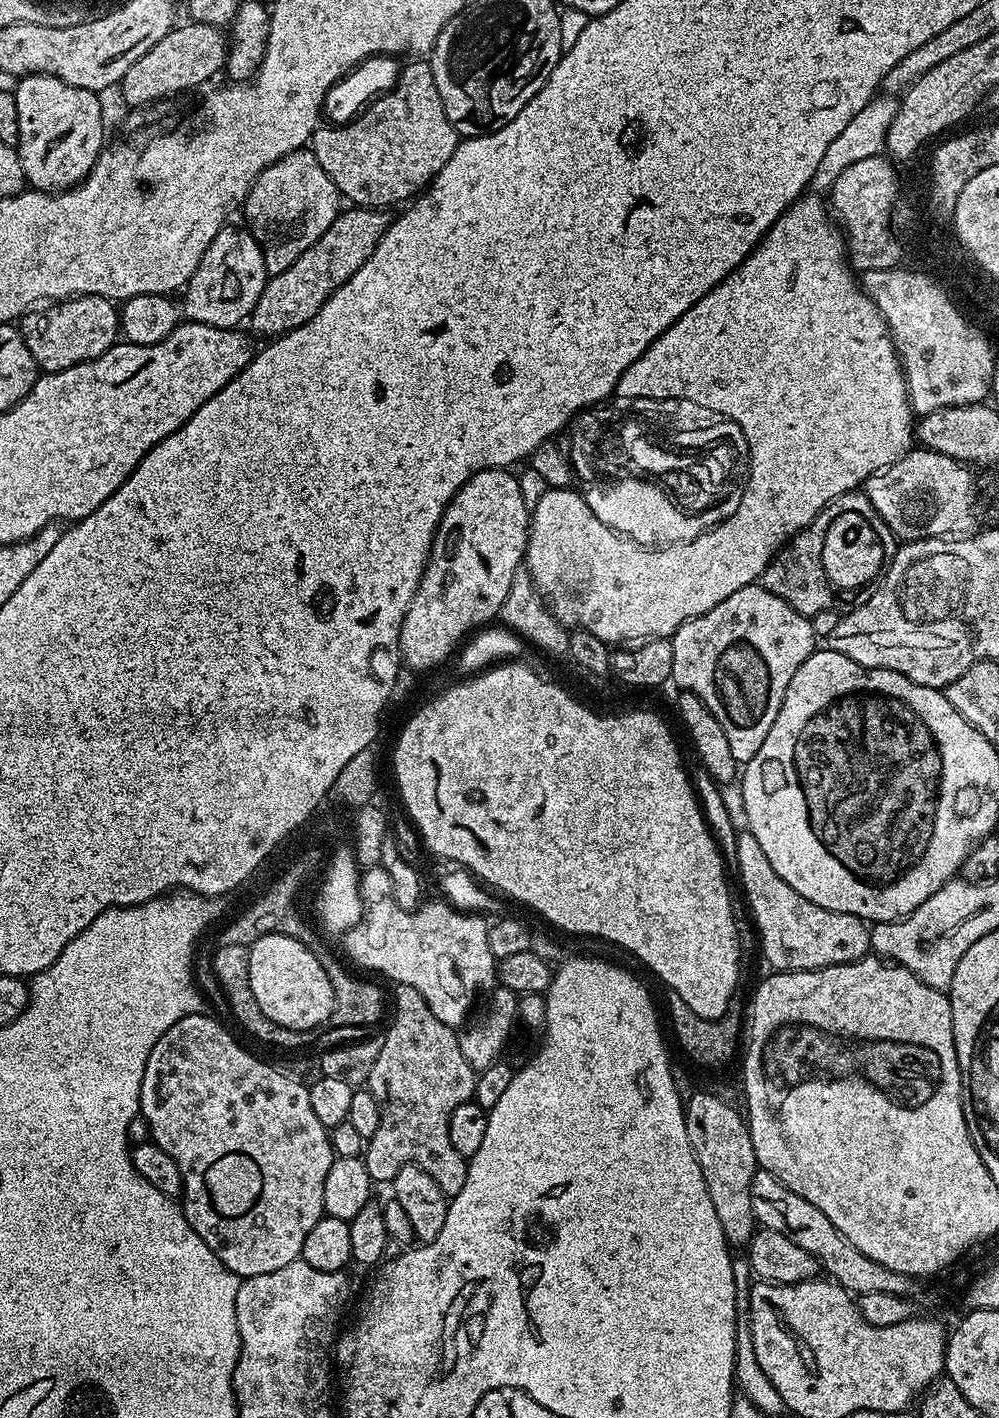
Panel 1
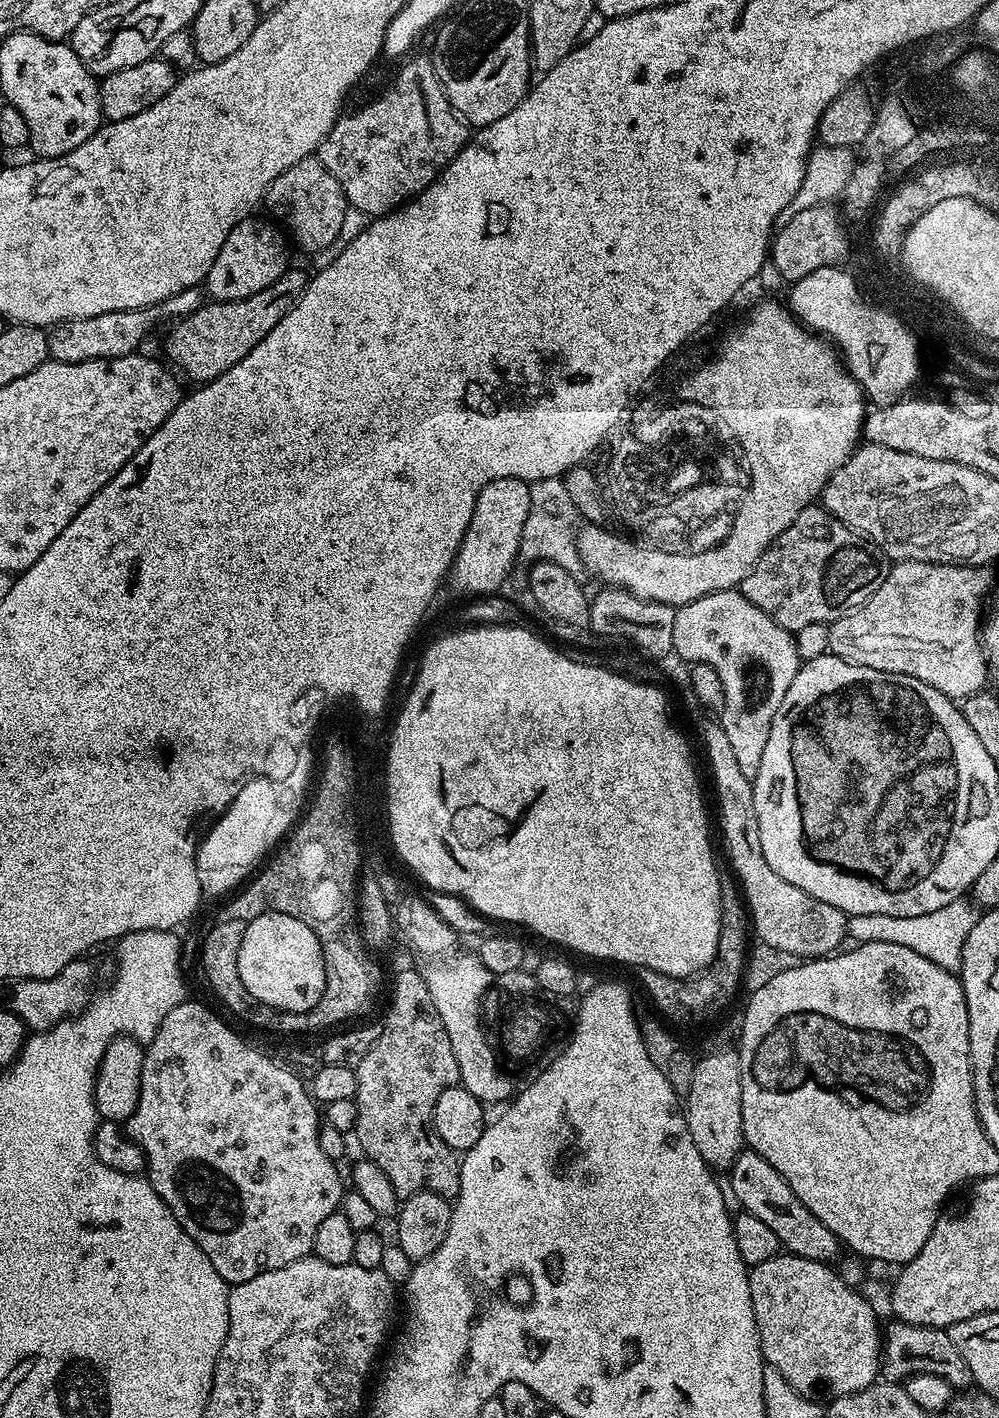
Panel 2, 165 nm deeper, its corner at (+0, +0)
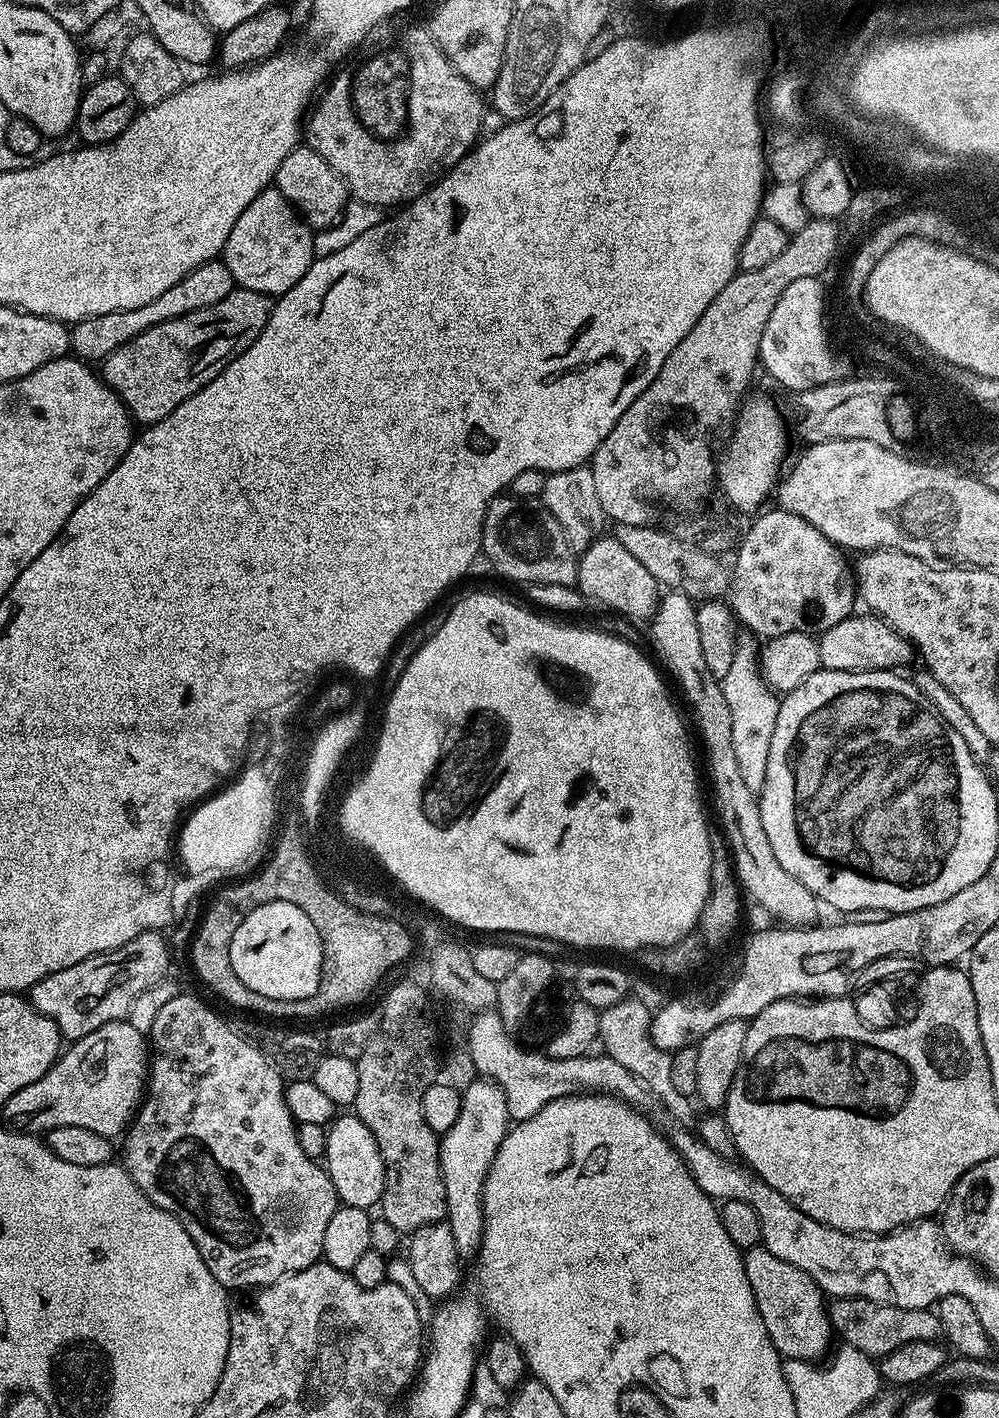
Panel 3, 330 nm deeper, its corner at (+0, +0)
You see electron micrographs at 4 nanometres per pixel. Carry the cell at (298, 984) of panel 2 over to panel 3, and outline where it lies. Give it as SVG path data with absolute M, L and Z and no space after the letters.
M266 902L266 906L243 913L240 920L241 925L230 943L230 963L234 973L250 990L274 999L306 999L316 993L322 974L323 942L318 926L314 926L298 906L290 902Z

